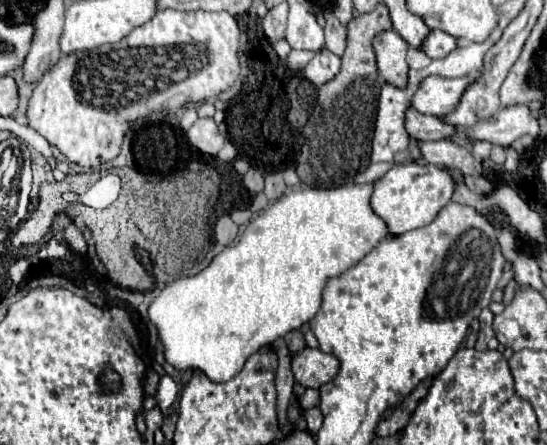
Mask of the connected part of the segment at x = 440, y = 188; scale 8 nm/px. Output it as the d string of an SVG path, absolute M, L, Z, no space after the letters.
M406 164L406 166L394 166L390 172L386 172L376 184L370 198L370 206L376 216L380 216L390 236L400 236L408 230L428 226L432 218L450 202L452 192L456 188L456 182L452 176L434 166L434 164Z

